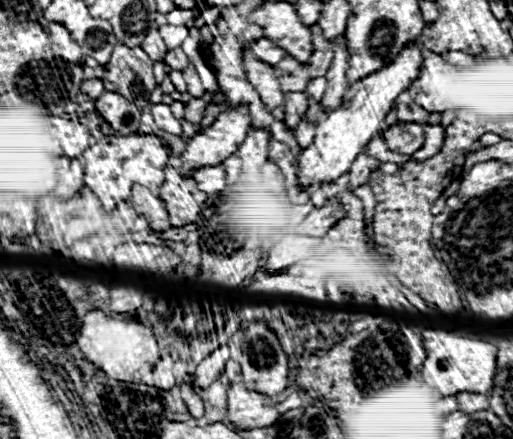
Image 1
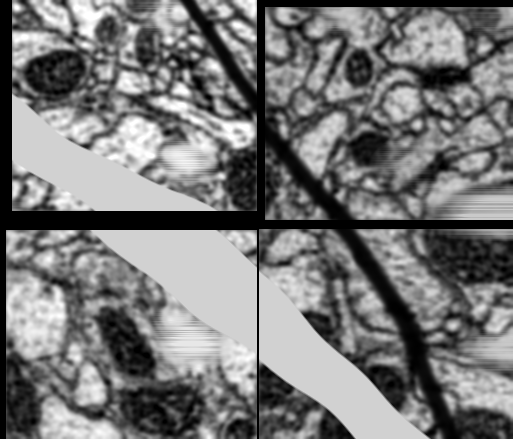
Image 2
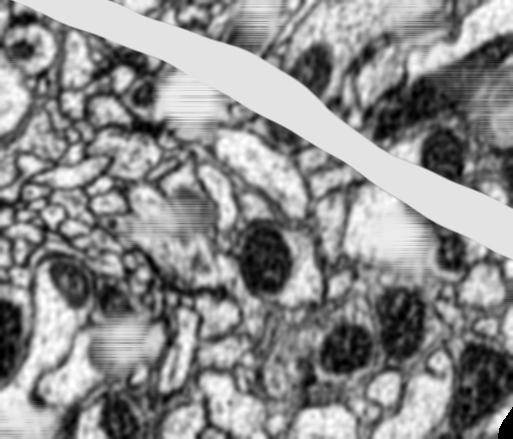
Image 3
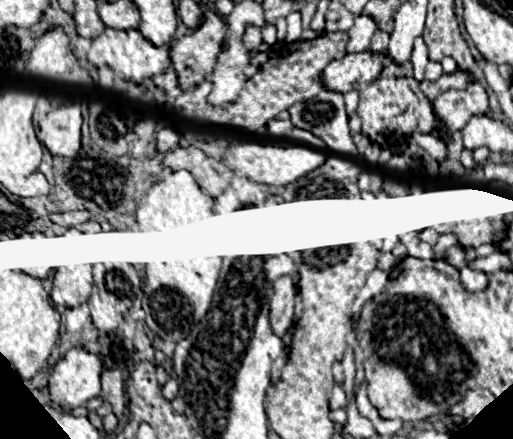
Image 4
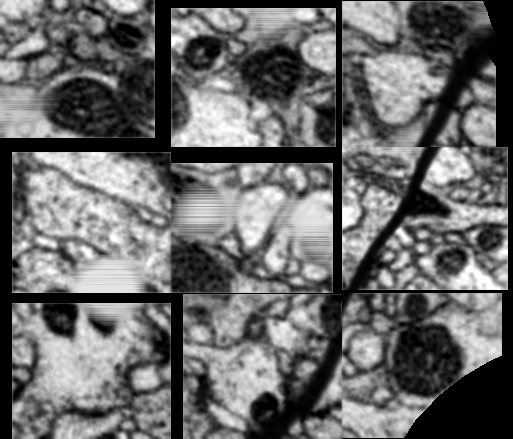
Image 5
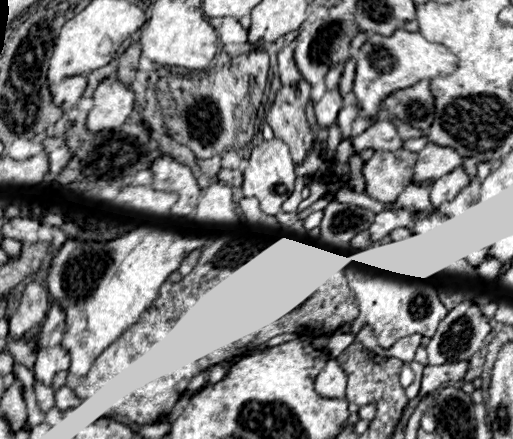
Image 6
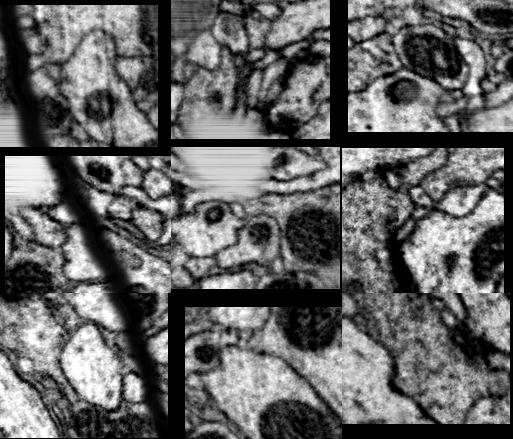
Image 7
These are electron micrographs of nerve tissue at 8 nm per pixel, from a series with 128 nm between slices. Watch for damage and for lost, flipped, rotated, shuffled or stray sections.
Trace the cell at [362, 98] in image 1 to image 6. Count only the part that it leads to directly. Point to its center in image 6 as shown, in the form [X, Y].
[214, 210]

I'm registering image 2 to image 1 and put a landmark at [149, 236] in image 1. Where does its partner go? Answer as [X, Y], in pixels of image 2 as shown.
[110, 258]

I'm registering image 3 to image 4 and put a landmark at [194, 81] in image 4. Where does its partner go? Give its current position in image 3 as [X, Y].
[222, 345]

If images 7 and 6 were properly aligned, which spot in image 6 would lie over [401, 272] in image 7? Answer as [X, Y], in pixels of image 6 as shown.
[264, 341]

